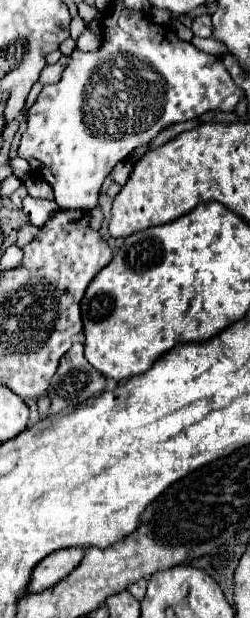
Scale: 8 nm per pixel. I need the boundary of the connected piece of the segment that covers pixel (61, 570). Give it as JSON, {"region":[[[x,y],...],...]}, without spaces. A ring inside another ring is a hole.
{"region":[[[62,549],[48,555],[32,571],[32,583],[28,585],[28,591],[36,593],[60,583],[80,565],[82,559],[84,559],[84,549]]]}

